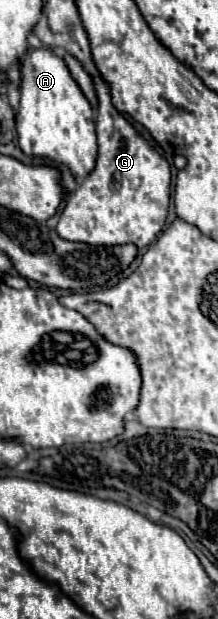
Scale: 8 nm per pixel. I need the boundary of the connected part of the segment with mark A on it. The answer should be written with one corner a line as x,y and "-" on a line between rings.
30,48
22,66
22,90
18,110
18,142
26,156
46,158
70,168
72,176
82,182
96,166
98,140
92,122
92,108
68,74
64,60
50,50

